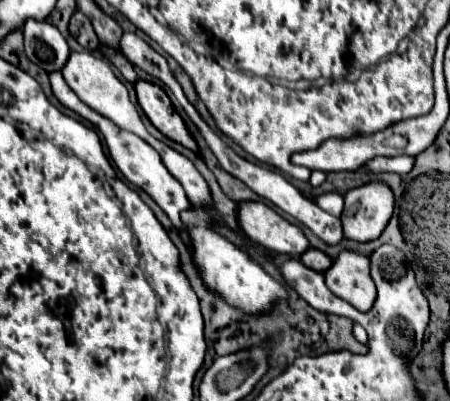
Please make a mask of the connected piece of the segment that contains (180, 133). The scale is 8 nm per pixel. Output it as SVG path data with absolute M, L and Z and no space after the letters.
M136 81L134 89L138 95L138 103L140 103L142 111L146 113L146 117L150 119L150 123L168 139L192 149L194 153L198 153L196 141L190 137L182 117L174 111L172 101L164 93L164 89L160 89L158 85L148 83L148 81Z

